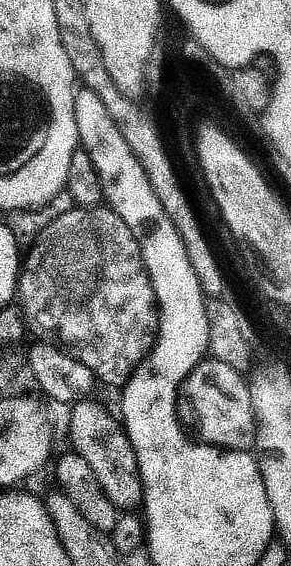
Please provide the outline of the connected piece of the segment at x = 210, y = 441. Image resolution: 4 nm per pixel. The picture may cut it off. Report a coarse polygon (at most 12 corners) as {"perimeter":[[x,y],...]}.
{"perimeter":[[213,356],[190,374],[197,436],[255,448],[258,422],[239,370]]}

